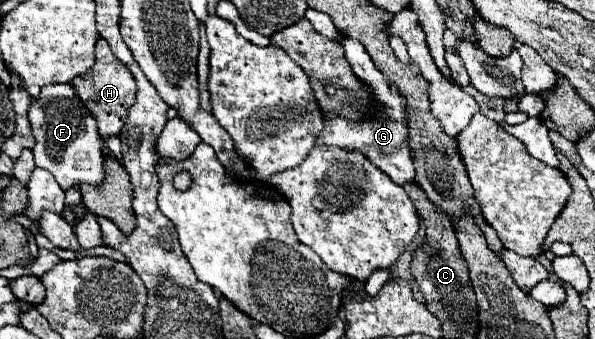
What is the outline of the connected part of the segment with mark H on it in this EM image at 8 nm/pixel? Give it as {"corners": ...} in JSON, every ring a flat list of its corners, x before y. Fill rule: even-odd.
{"corners":[[99,38,97,40,97,60,95,66,77,76,73,82,73,88,77,92,77,96,83,100,83,104,87,104,87,108,93,112,97,124,99,124,99,134,103,138,109,136,117,136,125,124,127,118,127,110,135,104,135,80,131,76,131,72,119,62,119,58,111,52,109,44]]}

